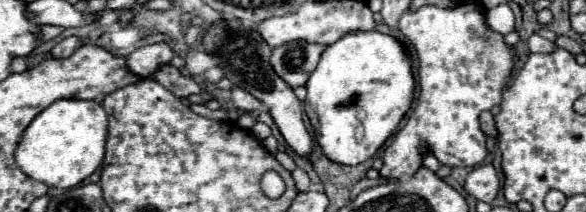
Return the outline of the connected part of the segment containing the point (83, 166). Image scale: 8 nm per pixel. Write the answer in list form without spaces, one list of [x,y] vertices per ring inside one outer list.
[[[56,100],[26,128],[16,148],[16,164],[30,178],[40,180],[46,186],[74,188],[102,164],[106,136],[108,116],[98,102]]]

